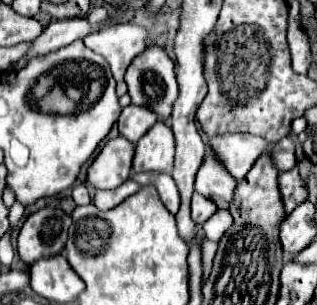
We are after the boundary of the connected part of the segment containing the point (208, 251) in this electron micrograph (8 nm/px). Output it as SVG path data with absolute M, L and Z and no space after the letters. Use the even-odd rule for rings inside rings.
M205 238L201 247L202 247L202 271L204 281L210 275L213 259L218 248L218 244Z

